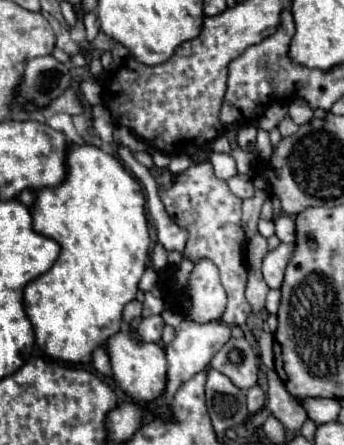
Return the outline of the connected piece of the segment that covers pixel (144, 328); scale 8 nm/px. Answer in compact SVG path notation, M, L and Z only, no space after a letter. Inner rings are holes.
M150 316L150 318L142 318L138 324L138 336L142 342L160 342L162 336L162 328L164 328L164 320L162 316Z

